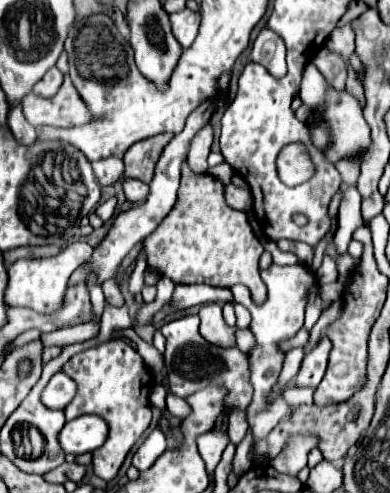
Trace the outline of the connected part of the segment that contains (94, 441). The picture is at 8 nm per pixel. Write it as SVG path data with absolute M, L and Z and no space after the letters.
M78 416L60 430L60 446L66 454L84 454L100 448L108 438L108 424L100 416Z

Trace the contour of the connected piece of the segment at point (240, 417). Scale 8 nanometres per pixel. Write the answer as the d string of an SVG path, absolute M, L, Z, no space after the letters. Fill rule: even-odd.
M232 410L230 424L228 424L230 442L234 446L238 446L242 442L242 438L246 436L246 430L248 430L248 424L246 424L246 418L244 418L244 410Z

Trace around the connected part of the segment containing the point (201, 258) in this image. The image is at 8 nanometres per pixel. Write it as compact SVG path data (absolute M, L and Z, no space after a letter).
M188 164L182 166L182 182L178 190L178 202L170 210L170 214L160 222L160 226L144 240L144 250L148 256L148 266L154 266L160 270L162 276L168 276L174 280L174 284L210 284L220 288L230 288L234 284L244 284L250 288L252 298L256 304L262 304L266 300L266 286L260 278L258 260L264 252L262 244L252 232L252 226L248 222L246 212L232 210L224 202L224 186L212 178L210 174L194 174Z

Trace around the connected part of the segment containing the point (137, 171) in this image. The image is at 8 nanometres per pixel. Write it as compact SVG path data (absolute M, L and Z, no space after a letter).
M158 134L148 140L136 142L126 154L124 154L124 178L136 178L146 184L154 178L154 166L164 150L164 146L170 142L170 134Z

